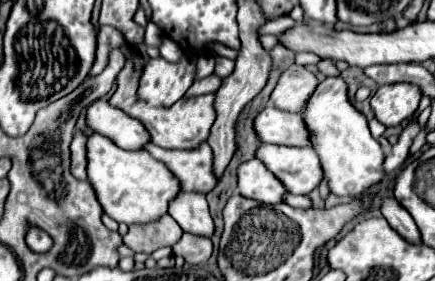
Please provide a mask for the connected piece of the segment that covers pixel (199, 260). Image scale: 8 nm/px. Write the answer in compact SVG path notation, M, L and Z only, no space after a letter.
M183 234L181 240L171 246L173 256L183 256L187 264L203 264L211 256L211 240L203 236L193 236L193 234Z

